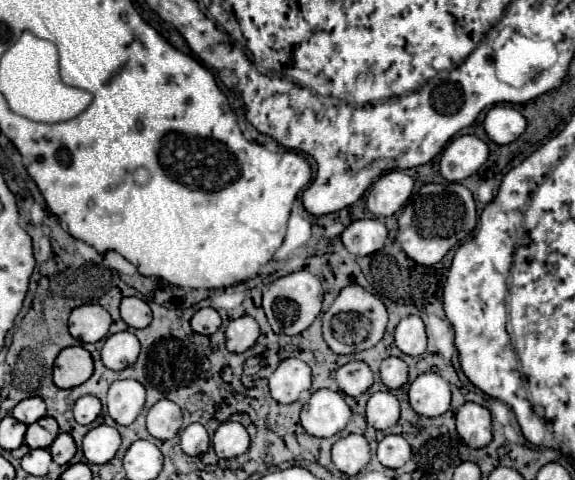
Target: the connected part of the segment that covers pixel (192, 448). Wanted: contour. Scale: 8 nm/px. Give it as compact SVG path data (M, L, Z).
M189 424L183 432L181 432L181 448L185 454L189 456L201 456L207 452L209 448L209 436L207 430L201 424Z

